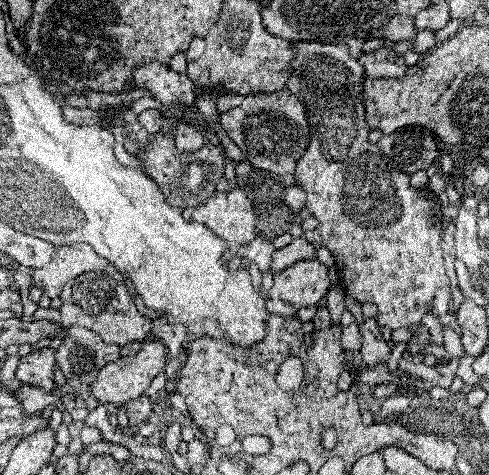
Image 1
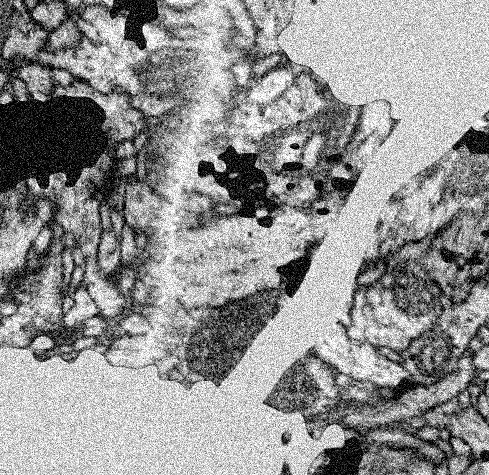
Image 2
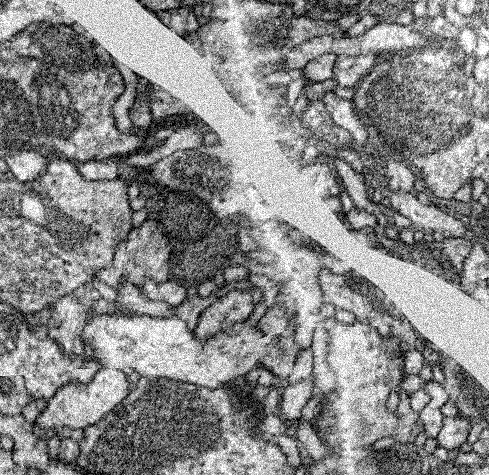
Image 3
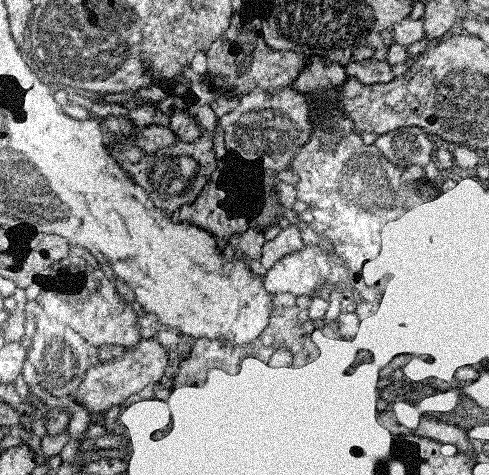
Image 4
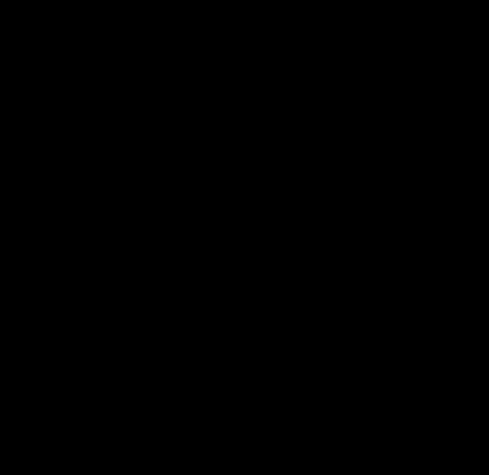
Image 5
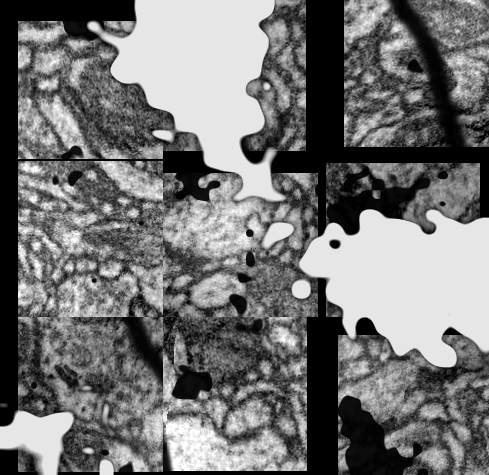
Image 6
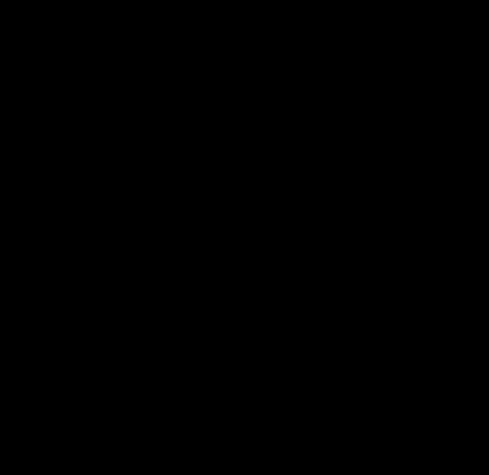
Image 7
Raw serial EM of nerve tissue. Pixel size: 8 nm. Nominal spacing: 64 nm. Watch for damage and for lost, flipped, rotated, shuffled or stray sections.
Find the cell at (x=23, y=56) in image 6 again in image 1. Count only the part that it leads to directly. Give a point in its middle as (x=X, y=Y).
(x=437, y=16)

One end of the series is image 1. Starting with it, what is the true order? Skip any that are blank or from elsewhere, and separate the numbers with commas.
1, 4, 2, 3, 6

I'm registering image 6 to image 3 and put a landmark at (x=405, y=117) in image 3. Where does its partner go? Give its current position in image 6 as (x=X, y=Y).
(x=115, y=110)

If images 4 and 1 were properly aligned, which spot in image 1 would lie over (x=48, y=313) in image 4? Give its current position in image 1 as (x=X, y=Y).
(x=74, y=320)

